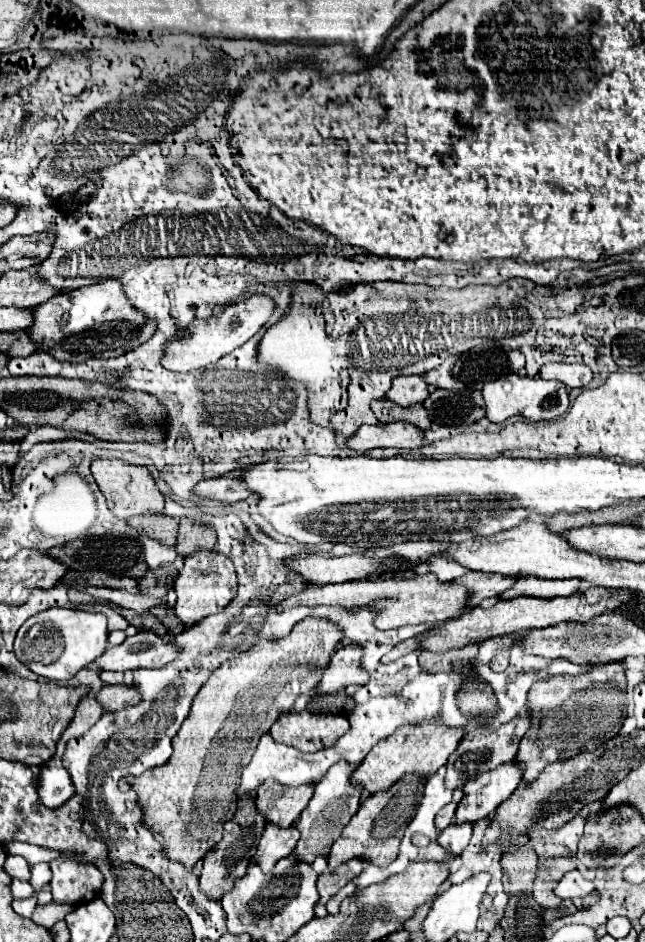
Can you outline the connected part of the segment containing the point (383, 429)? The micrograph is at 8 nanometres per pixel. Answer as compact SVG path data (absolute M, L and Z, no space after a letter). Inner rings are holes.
M394 422L394 424L376 424L376 426L362 424L354 432L354 436L346 440L346 446L358 454L364 454L372 448L386 448L386 446L418 448L424 446L424 442L418 428L414 428L412 424Z

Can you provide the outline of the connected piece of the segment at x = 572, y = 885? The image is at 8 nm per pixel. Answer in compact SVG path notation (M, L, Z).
M578 870L568 872L568 874L558 882L558 886L554 888L556 896L560 896L560 898L570 898L570 900L574 900L574 898L584 898L584 896L592 894L594 890L596 890L596 886L594 886L590 880L584 880Z

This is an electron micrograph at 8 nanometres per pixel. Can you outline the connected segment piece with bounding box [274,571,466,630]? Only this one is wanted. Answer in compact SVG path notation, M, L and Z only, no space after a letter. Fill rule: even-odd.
M404 571L400 574L386 573L374 579L356 579L318 588L306 588L296 596L278 602L274 608L276 612L282 612L292 606L342 606L342 608L368 606L376 608L378 616L374 618L374 626L380 630L400 628L406 624L448 620L452 616L458 616L466 608L466 588L440 584L436 574L418 575L409 572L413 571Z

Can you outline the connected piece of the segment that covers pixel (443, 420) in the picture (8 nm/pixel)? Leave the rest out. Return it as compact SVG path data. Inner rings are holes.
M438 388L424 400L424 408L430 420L442 426L470 426L484 416L484 400L478 390L446 392Z

